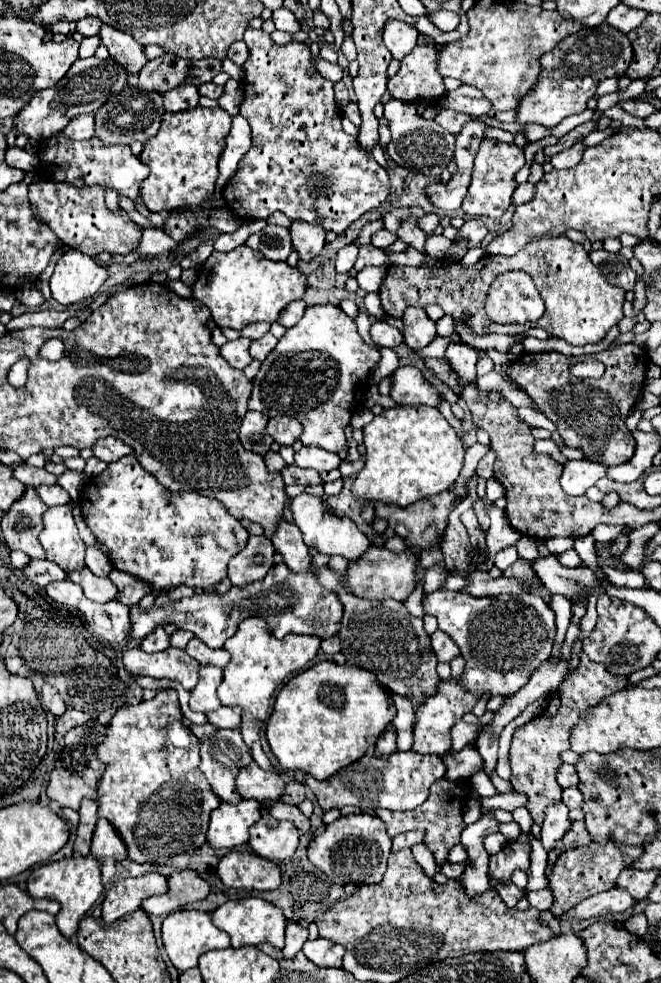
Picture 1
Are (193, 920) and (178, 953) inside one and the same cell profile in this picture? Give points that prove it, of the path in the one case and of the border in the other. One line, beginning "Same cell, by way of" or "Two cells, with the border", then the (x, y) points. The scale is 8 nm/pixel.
Same cell, by way of (180, 937)

